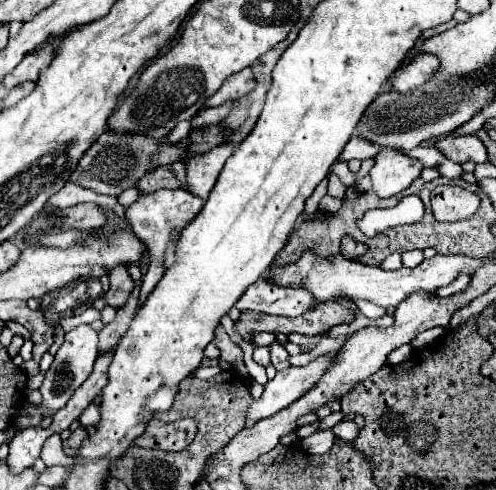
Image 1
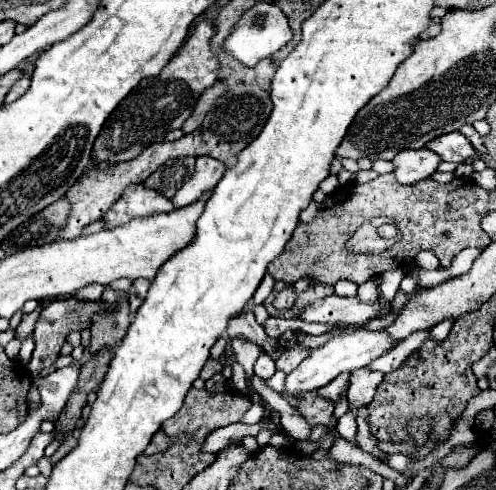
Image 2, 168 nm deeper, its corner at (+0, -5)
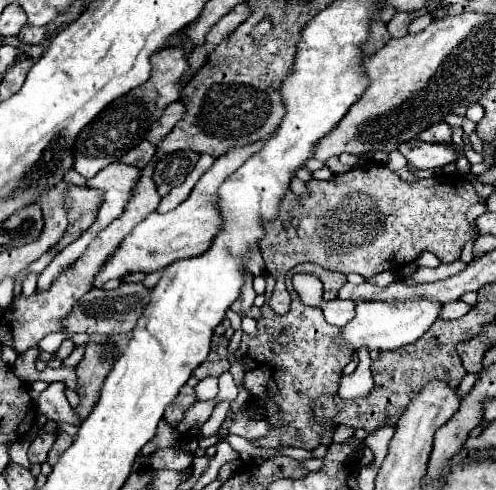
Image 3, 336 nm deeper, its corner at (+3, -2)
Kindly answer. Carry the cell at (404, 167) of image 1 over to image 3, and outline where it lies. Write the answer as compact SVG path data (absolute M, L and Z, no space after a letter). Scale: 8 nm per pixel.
M417 138L399 144L399 152L411 162L415 168L443 168L449 162L457 160L457 146L453 142L449 144L433 144L433 142L421 142Z

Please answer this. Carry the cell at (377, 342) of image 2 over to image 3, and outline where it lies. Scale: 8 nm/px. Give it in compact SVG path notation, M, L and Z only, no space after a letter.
M425 296L405 298L405 300L373 300L373 302L357 304L357 316L343 328L343 336L339 344L349 346L351 350L357 350L361 346L367 346L369 350L373 348L397 350L421 338L431 328L431 324L439 318L441 308L443 302Z

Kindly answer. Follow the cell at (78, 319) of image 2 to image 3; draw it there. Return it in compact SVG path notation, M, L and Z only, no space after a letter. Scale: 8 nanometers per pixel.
M121 282L121 286L111 292L93 288L75 304L73 312L69 312L69 316L63 320L65 332L67 334L87 332L87 334L101 334L109 338L113 338L115 334L129 334L137 326L137 320L147 308L149 300L151 300L151 288L147 288L141 282Z

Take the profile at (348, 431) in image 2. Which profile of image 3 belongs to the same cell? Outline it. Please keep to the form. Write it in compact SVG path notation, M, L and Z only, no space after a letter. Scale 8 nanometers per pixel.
M367 348L357 350L359 356L359 366L353 374L343 376L339 382L339 396L341 398L359 398L359 396L367 396L373 388L373 376L371 376L371 358Z

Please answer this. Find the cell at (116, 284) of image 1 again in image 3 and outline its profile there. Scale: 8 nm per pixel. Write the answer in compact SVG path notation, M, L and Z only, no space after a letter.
M87 344L83 360L77 364L77 394L79 394L79 406L73 408L73 412L85 420L93 406L99 400L101 386L111 372L111 360L101 358L101 346L99 344Z

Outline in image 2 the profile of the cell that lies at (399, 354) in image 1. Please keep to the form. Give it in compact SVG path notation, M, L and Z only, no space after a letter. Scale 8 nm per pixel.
M366 368L352 371L347 391L349 410L368 405L383 378L384 374L380 371L368 371Z

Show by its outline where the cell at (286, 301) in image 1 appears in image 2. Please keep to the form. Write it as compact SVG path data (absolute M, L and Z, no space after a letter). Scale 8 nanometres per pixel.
M326 297L316 299L304 307L304 311L298 313L296 319L306 323L324 323L324 325L352 325L352 323L364 323L382 313L380 303L374 305L360 303L356 297Z

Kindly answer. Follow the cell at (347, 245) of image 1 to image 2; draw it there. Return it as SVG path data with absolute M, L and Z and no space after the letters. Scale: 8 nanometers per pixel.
M377 217L372 221L365 222L346 243L346 249L350 253L382 253L386 249L390 249L398 239L400 239L400 233L392 239L382 239L378 235L378 227L383 224L395 224L394 221L387 217Z

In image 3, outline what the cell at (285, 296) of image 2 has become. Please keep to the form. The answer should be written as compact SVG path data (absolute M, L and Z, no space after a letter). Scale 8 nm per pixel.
M367 162L361 168L355 168L345 174L335 174L331 180L311 180L307 182L307 194L295 196L291 190L281 200L279 216L271 224L265 224L265 238L261 240L261 254L265 260L267 272L277 280L269 306L277 314L289 312L289 292L285 288L285 274L301 264L313 262L321 268L351 274L357 272L363 278L375 276L383 270L389 270L389 264L409 264L421 256L421 252L431 252L439 258L439 262L449 264L459 258L461 248L471 238L471 226L465 218L467 210L479 202L473 186L463 180L463 190L459 192L449 180L441 178L419 178L415 182L401 180L395 172L391 172L385 164Z

